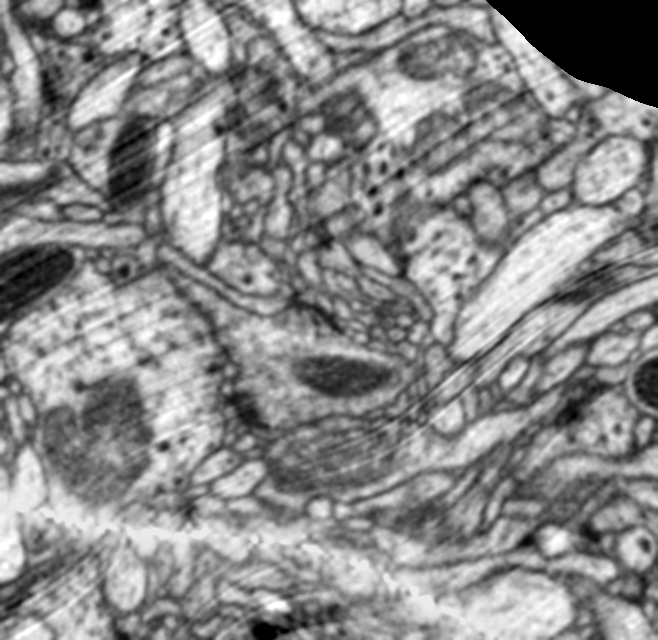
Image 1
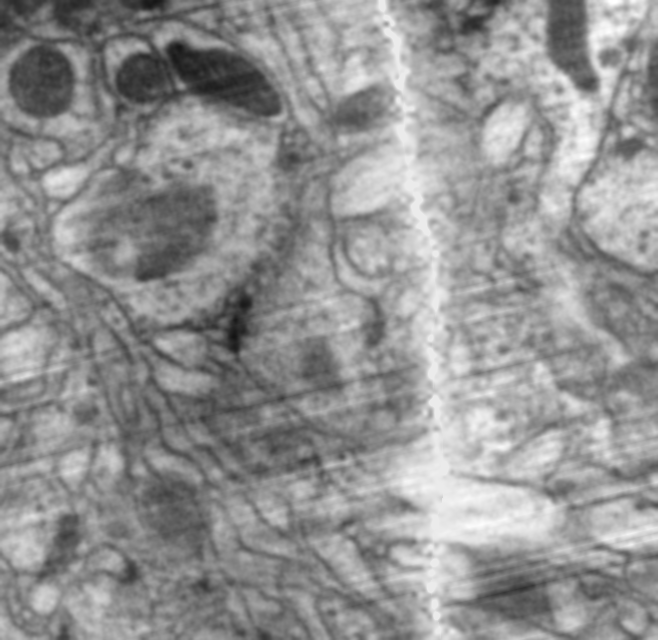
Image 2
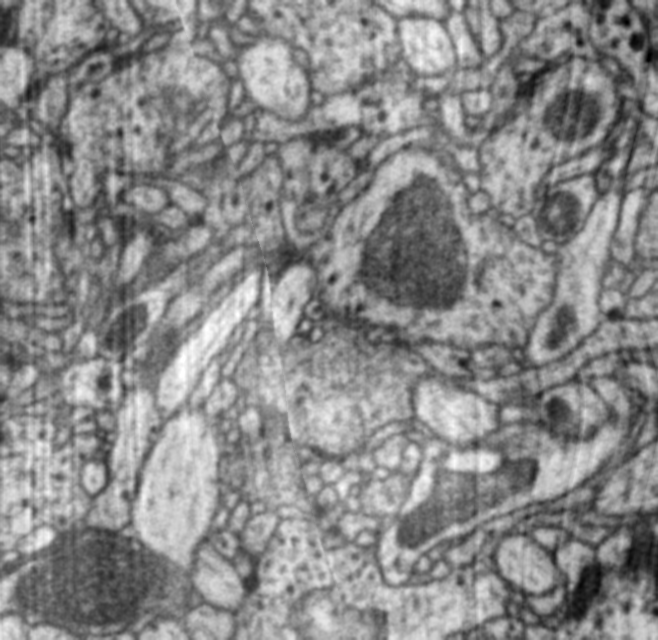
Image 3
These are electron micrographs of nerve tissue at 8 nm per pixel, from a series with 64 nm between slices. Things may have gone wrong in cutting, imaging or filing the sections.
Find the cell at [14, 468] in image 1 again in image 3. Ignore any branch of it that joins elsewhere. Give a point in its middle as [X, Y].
[452, 119]

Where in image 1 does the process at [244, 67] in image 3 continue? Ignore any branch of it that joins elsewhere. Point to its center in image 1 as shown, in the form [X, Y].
[126, 582]

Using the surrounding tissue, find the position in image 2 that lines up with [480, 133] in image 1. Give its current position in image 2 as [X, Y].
[610, 403]

